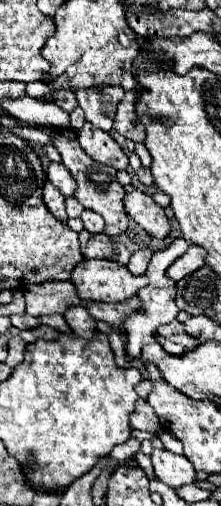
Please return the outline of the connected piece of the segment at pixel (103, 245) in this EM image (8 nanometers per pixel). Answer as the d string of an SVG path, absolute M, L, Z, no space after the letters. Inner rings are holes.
M101 233L101 235L95 235L89 239L89 243L85 247L85 257L87 259L109 259L119 265L127 265L131 255L125 249L125 245L113 241L105 233Z

